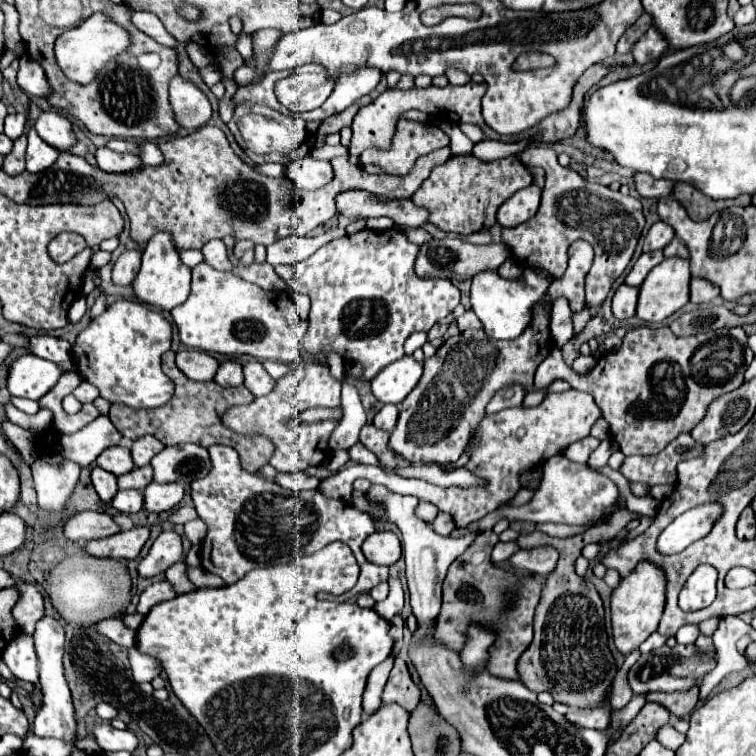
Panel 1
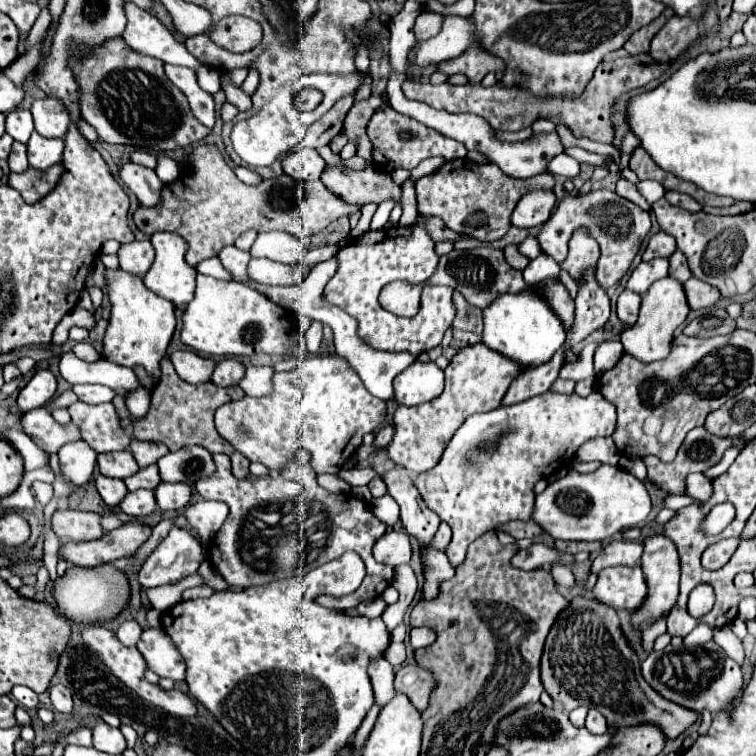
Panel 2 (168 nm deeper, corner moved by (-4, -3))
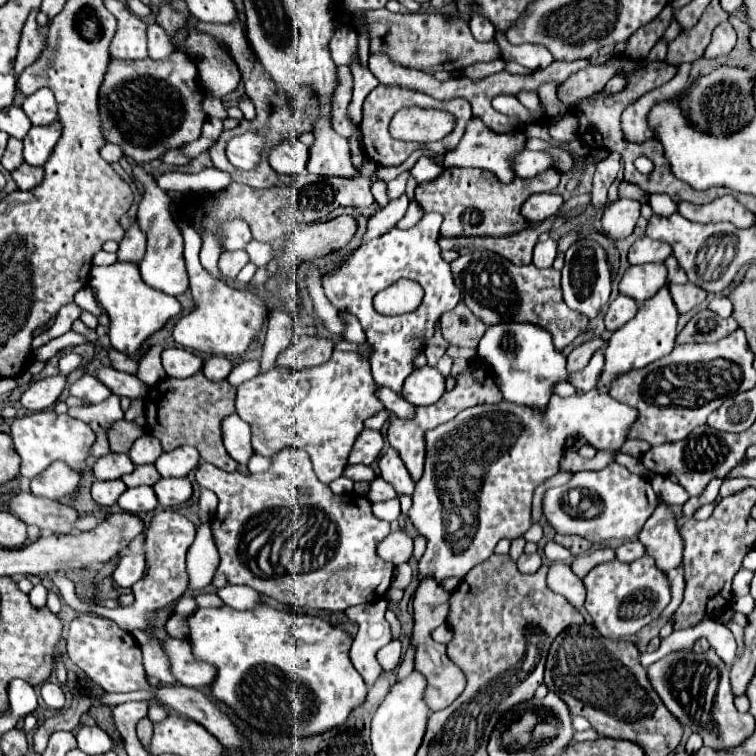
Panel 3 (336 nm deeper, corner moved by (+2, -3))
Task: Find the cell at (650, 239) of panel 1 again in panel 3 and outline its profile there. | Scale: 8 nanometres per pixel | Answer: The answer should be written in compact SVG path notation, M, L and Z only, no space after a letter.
M643 237L635 241L629 249L629 263L631 265L643 265L643 263L657 263L665 261L671 255L671 245L663 241L655 241L649 237Z

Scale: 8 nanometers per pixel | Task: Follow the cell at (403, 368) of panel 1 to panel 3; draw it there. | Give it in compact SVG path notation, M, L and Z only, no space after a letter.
M421 367L413 371L401 391L401 397L417 407L433 405L445 393L445 377L435 367Z

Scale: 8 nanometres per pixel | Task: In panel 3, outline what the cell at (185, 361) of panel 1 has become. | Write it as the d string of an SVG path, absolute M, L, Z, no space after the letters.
M181 347L165 349L161 353L161 363L163 363L167 377L181 377L181 379L199 373L203 367L203 359L199 355Z

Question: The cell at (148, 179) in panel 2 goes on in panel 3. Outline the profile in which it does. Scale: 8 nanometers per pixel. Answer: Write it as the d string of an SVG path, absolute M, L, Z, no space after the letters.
M135 167L135 177L145 187L145 195L139 203L139 213L137 213L137 223L147 235L147 253L145 253L143 261L139 263L141 277L149 287L177 297L187 291L189 277L187 277L187 269L185 269L185 261L183 261L183 235L179 233L179 229L169 213L171 199L157 185L157 181L151 175L147 175L141 167Z

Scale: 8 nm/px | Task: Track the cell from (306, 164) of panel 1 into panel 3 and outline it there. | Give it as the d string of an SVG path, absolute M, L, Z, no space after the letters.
M295 137L291 141L283 141L283 143L277 143L275 147L271 147L269 165L277 173L285 173L285 175L297 177L297 175L301 175L305 171L307 157L309 157L309 147L303 145Z

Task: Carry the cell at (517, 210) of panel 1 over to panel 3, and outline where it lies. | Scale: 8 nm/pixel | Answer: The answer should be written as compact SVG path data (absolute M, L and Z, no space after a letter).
M539 193L539 195L531 195L525 203L523 203L523 215L527 221L531 223L541 223L547 217L555 215L563 205L563 197L557 193Z

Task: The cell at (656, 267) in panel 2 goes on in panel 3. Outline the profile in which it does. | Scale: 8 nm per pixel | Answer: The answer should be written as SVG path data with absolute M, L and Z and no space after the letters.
M663 263L633 265L623 273L619 283L619 293L635 301L645 301L657 293L659 287L667 283L667 269Z

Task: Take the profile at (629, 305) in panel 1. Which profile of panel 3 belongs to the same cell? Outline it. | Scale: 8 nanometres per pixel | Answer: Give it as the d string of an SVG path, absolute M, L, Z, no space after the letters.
M619 295L607 309L605 313L605 327L609 331L617 331L619 327L623 327L629 319L633 319L637 313L637 303L627 297L627 295Z

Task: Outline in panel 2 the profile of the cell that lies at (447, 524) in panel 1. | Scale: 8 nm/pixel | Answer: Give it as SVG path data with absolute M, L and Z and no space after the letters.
M441 523L439 525L439 531L435 533L435 537L433 537L433 547L437 547L437 549L445 549L447 545L449 545L449 541L451 541L451 529L449 529L449 525L447 523Z

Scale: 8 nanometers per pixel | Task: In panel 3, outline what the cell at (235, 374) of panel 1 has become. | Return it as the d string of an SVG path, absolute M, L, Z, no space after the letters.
M207 357L203 363L203 375L211 381L223 381L231 373L233 365L225 357Z

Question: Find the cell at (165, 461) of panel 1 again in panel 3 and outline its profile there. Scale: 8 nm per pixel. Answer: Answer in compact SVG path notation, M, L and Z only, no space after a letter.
M177 447L169 453L163 453L155 467L161 477L185 477L199 465L199 451L195 447Z

